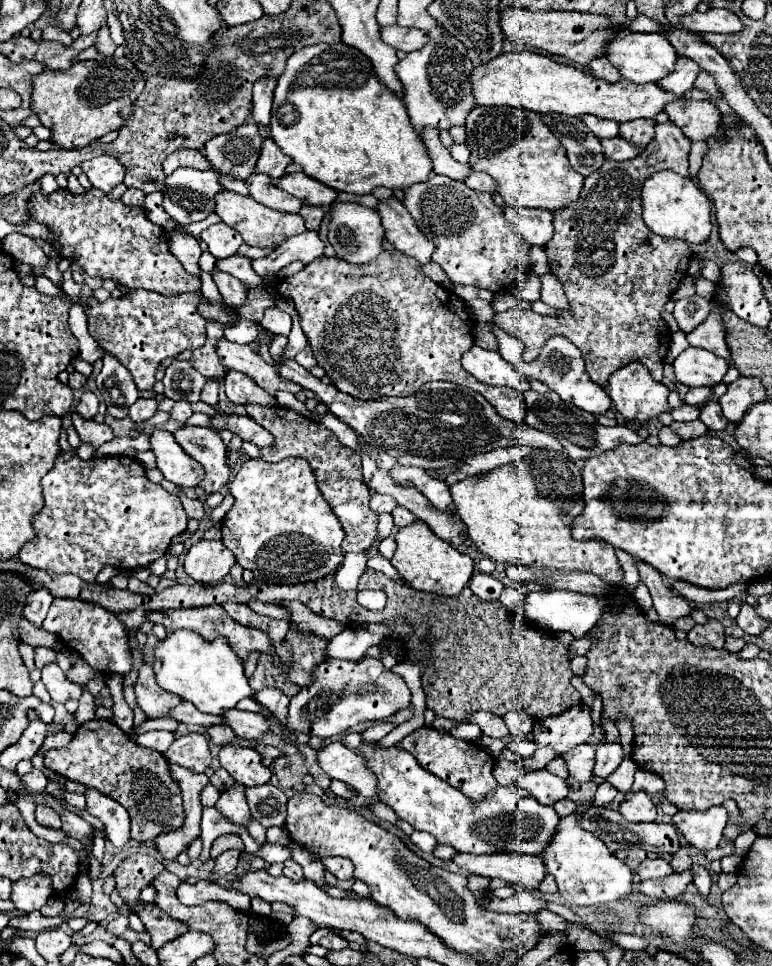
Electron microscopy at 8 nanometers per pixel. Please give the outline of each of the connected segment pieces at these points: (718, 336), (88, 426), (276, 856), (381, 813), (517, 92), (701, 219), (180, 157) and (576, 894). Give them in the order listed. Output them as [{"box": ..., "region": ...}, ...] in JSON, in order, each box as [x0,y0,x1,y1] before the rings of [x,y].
[{"box":[686,314,728,360],"region":[[[710,314],[704,320],[704,324],[700,324],[700,328],[694,328],[686,338],[688,338],[690,346],[708,350],[708,352],[728,360],[728,346],[724,340],[724,324],[722,324],[720,314]]]},{"box":[72,412,114,448],"region":[[[78,412],[72,414],[72,422],[74,422],[74,428],[76,428],[80,440],[82,440],[84,444],[94,446],[94,448],[100,448],[104,442],[108,442],[108,440],[114,438],[110,426],[98,424],[98,422],[94,422],[94,420],[84,420]]]},{"box":[256,844,290,864],"region":[[[264,844],[256,856],[262,856],[268,864],[274,864],[274,862],[286,862],[290,858],[290,848],[288,846],[272,846],[272,844]]]},{"box":[370,804,400,824],"region":[[[372,804],[370,810],[372,810],[374,816],[380,818],[380,820],[388,820],[388,822],[392,822],[392,824],[400,820],[400,818],[396,816],[396,812],[394,812],[390,806],[386,806],[386,804]]]},{"box":[470,52,678,122],"region":[[[538,52],[500,54],[486,66],[476,66],[470,82],[474,86],[474,98],[478,106],[518,106],[538,114],[558,112],[564,116],[594,114],[618,122],[654,118],[668,102],[678,100],[678,96],[664,92],[664,88],[658,84],[632,84],[624,78],[616,84],[608,84],[606,80],[592,76],[592,70],[588,68],[576,68]]]},{"box":[642,170,712,244],"region":[[[662,170],[644,180],[642,186],[644,224],[658,236],[678,238],[690,244],[702,244],[712,232],[712,202],[692,178],[682,178],[672,170]]]},{"box":[164,150,212,174],"region":[[[178,150],[174,154],[170,154],[164,160],[164,172],[172,174],[176,168],[180,166],[188,166],[188,168],[198,168],[198,170],[210,170],[212,166],[208,164],[208,158],[200,152],[200,150]]]},{"box":[542,814,636,906],"region":[[[576,814],[560,818],[560,828],[548,848],[542,852],[542,860],[546,864],[546,872],[556,878],[560,896],[570,904],[594,906],[604,902],[632,900],[636,894],[632,870],[626,866],[626,862],[616,858],[592,832],[582,830]]]}]

